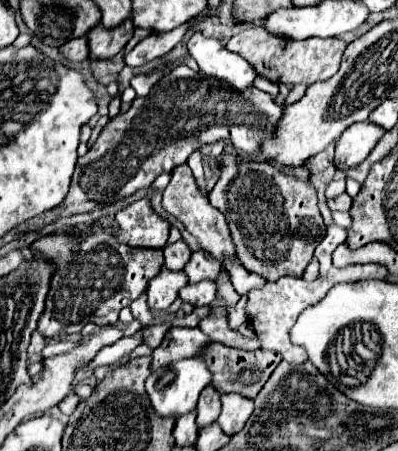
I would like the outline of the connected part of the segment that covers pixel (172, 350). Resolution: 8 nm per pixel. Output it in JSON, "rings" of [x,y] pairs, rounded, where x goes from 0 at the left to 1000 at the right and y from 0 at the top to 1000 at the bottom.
{"rings":[[[432,727],[417,741],[412,758],[382,785],[387,794],[382,820],[397,820],[452,794],[487,794],[523,763],[528,763],[528,749],[497,727]]]}

